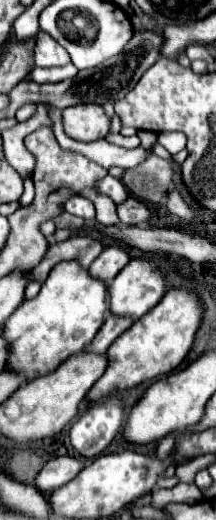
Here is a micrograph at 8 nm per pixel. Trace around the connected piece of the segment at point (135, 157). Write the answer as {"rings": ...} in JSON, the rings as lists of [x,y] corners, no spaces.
{"rings":[[[44,102],[44,108],[48,110],[48,116],[52,120],[52,132],[54,132],[56,140],[58,140],[58,144],[64,150],[84,154],[88,160],[92,160],[92,162],[96,162],[96,164],[100,164],[104,168],[112,168],[112,166],[120,166],[120,168],[126,168],[126,170],[136,168],[138,164],[142,164],[152,154],[150,150],[144,150],[142,146],[128,150],[128,148],[108,144],[106,140],[98,140],[98,142],[90,142],[90,144],[76,142],[64,132],[62,112],[58,108],[52,108],[52,104],[46,104],[46,102]]]}

